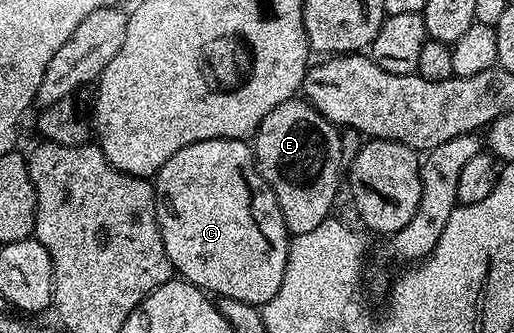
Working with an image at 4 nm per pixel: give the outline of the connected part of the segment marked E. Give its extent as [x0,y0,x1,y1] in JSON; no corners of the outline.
[252,99,344,233]

